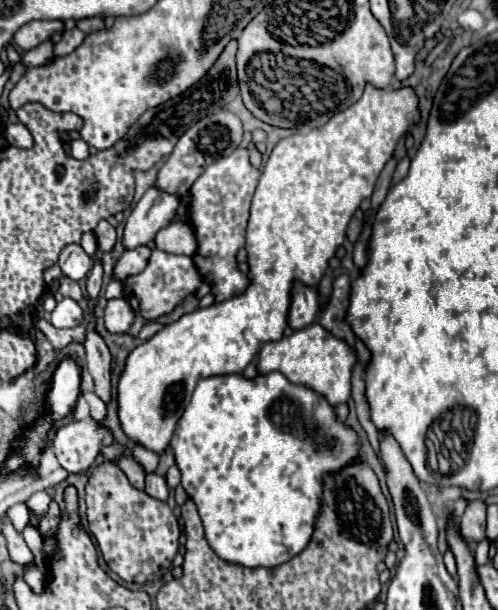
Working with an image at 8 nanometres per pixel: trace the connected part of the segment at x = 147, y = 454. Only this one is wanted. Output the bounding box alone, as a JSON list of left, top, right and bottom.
[132,444,159,472]

